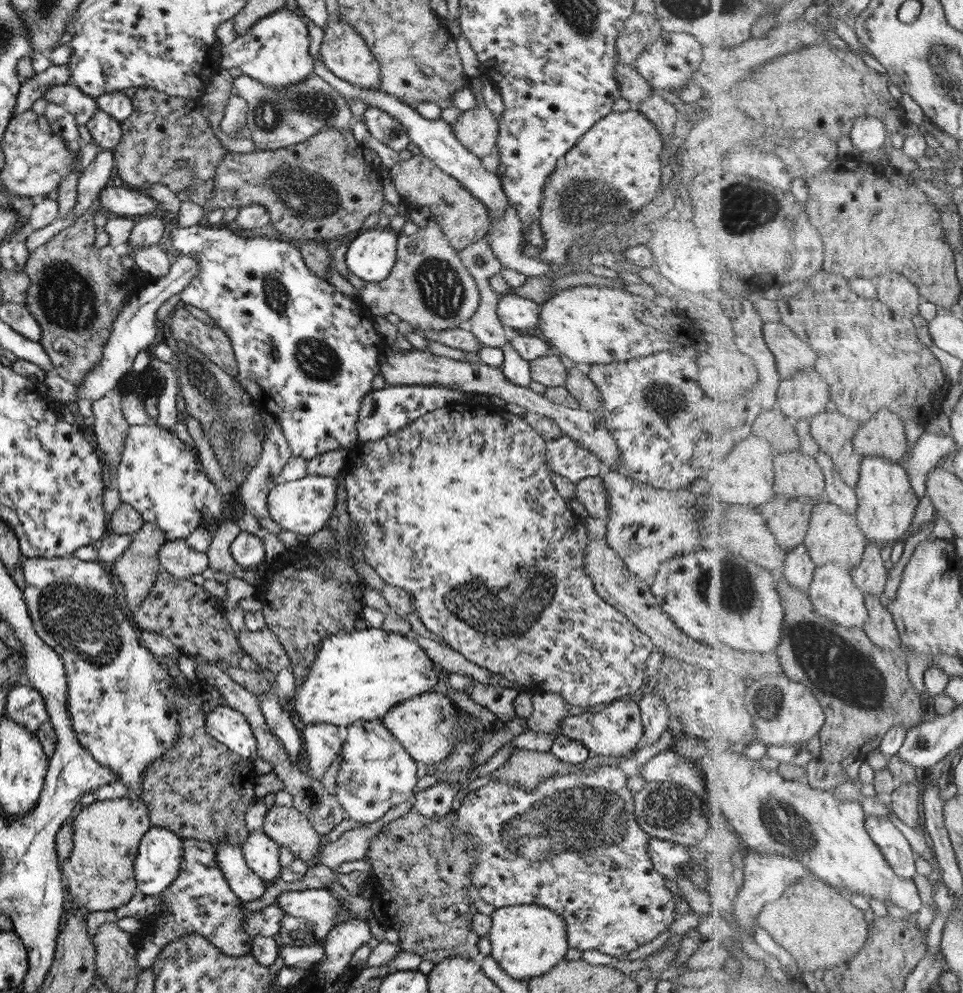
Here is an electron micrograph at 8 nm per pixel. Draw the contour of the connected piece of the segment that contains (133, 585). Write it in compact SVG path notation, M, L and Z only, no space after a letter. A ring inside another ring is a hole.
M144 522L131 536L130 543L121 557L107 566L111 574L121 582L123 598L127 601L129 608L138 607L150 591L158 571L161 570L159 560L157 560L157 551L165 541L164 532L157 525Z

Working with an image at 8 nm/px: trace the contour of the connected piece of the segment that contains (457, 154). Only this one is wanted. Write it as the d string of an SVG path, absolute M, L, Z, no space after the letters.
M314 61L312 63L312 74L319 76L327 85L331 86L333 90L337 90L344 99L358 98L363 99L367 107L380 108L382 111L388 112L396 121L406 130L409 140L417 146L419 154L426 156L429 160L435 163L445 174L451 176L459 182L459 184L471 193L486 209L488 215L496 216L502 208L506 208L508 200L503 194L500 187L500 180L495 173L491 173L481 167L480 158L467 152L461 143L453 136L450 125L441 119L425 119L415 111L415 108L399 102L399 100L392 95L385 92L373 92L365 90L361 87L355 87L339 78L336 78L322 61Z

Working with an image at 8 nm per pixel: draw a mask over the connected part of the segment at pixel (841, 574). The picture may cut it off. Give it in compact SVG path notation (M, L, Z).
M828 563L817 567L809 588L810 599L814 603L814 610L819 614L838 622L846 627L865 626L870 620L870 613L866 607L864 592L855 584L852 570L840 564Z

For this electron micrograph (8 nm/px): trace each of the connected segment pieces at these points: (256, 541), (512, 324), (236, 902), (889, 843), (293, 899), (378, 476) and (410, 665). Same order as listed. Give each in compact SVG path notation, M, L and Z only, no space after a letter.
M239 531L229 545L231 559L239 567L255 566L257 569L264 564L264 548L261 536L250 532Z
M516 294L499 295L496 313L504 327L516 330L538 326L539 305Z
M182 839L179 872L173 882L159 896L162 910L148 918L147 930L140 928L133 934L136 946L135 974L151 968L156 954L163 946L185 934L195 934L215 946L223 955L241 956L249 953L251 939L243 931L243 902L231 892L221 871L216 865L216 850L209 841Z
M867 817L866 829L874 843L885 854L890 867L902 878L912 879L917 874L915 854L903 832L889 817Z
M305 889L281 892L274 903L287 916L311 921L314 924L317 939L323 940L329 930L339 922L335 918L339 914L347 914L347 920L351 920L347 907L341 909L338 898L334 898L327 889Z
M458 400L457 402L453 402L452 404L447 404L443 406L443 408L432 410L431 412L422 414L416 420L413 420L411 423L407 423L404 428L393 432L393 434L387 434L385 438L381 438L377 441L367 441L360 444L355 442L355 444L347 449L346 454L346 462L342 472L342 480L343 487L345 488L346 496L347 496L347 512L349 518L351 518L351 522L355 523L358 526L358 546L360 548L359 552L363 555L363 560L367 565L377 573L377 576L380 576L386 584L391 586L395 586L400 588L401 590L405 590L408 592L412 598L414 598L414 606L416 606L416 616L419 619L419 622L423 624L423 628L425 630L429 630L431 634L435 634L450 646L453 650L456 650L465 658L465 660L469 660L473 664L477 664L477 666L481 666L481 668L485 668L485 670L489 670L493 674L498 674L501 678L505 678L505 680L512 681L516 684L522 684L526 687L527 692L530 694L534 693L553 693L558 694L558 696L568 705L577 706L583 711L588 709L598 709L602 706L607 706L611 704L613 701L617 699L627 699L629 697L636 697L639 694L639 689L645 685L643 673L644 668L646 667L645 661L647 657L651 654L652 651L655 650L654 644L651 642L651 639L642 632L639 632L638 628L635 628L634 624L631 624L621 614L618 610L614 609L614 606L607 604L596 592L593 586L593 581L591 577L585 573L583 570L583 550L586 548L586 531L584 526L579 526L576 520L563 520L565 518L565 514L569 512L569 507L567 503L563 502L563 498L557 494L554 485L551 483L551 472L557 472L559 476L563 476L570 483L576 485L577 482L583 480L583 478L587 478L588 476L599 476L603 467L601 466L601 462L593 453L587 451L587 449L581 447L581 445L577 444L577 442L571 440L557 440L555 437L551 437L548 435L539 435L535 433L527 422L524 420L524 415L516 415L511 412L507 412L503 408L496 408L493 406L483 406L480 404L476 404L476 402L468 402L467 400Z
M370 627L350 633L332 634L320 642L304 679L295 685L294 697L287 700L287 708L293 709L290 716L299 727L317 723L347 726L357 721L370 721L375 718L380 720L391 707L418 694L433 691L433 686L439 682L439 673L417 643L399 633Z

